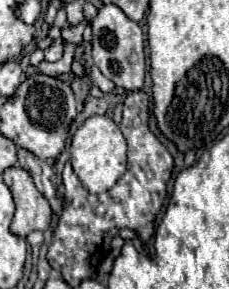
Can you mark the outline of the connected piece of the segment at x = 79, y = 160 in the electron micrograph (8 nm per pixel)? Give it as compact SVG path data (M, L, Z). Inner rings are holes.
M91 116L75 132L71 142L71 164L73 172L79 176L81 184L91 194L107 192L125 172L127 162L127 142L119 126L109 116Z

